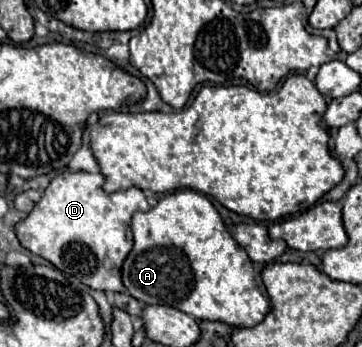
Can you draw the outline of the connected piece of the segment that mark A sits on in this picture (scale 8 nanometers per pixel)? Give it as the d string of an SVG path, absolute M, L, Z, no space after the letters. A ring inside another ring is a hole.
M175 191L147 213L135 213L131 229L135 245L123 263L123 283L141 303L175 307L199 321L223 321L233 327L255 327L273 309L259 267L231 237L203 193Z

